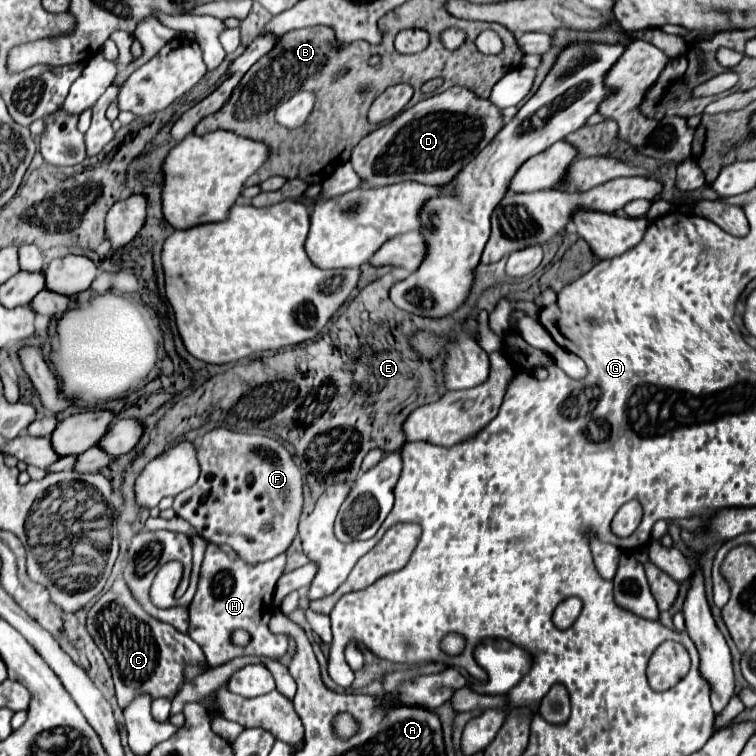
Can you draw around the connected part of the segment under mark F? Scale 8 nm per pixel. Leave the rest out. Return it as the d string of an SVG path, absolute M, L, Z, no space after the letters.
M216 428L200 440L198 462L200 478L192 488L180 492L174 498L174 512L186 522L190 522L206 542L228 544L234 550L238 550L238 554L250 564L270 560L286 552L294 536L298 534L298 522L302 516L304 502L304 476L300 468L294 464L288 450L280 444L280 440L258 434L242 434L228 428Z

